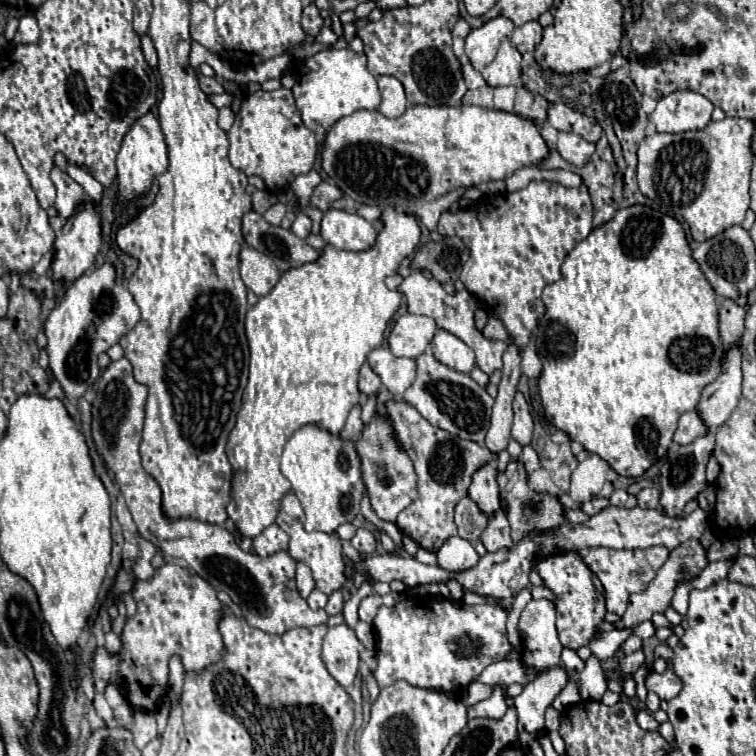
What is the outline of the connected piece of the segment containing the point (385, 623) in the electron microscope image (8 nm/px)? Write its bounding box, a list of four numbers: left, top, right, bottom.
[372,598,510,690]

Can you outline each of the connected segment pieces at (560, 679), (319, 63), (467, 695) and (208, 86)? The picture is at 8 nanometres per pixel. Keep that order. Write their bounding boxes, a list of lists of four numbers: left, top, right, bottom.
[[514,666,568,732],[292,48,380,134],[462,682,492,706],[200,74,224,94]]

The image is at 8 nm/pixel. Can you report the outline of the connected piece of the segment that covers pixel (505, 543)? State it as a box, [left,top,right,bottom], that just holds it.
[480,510,514,552]

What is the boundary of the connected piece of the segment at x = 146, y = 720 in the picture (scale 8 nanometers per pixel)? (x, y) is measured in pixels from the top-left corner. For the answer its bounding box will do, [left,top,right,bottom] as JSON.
[132,712,158,748]

